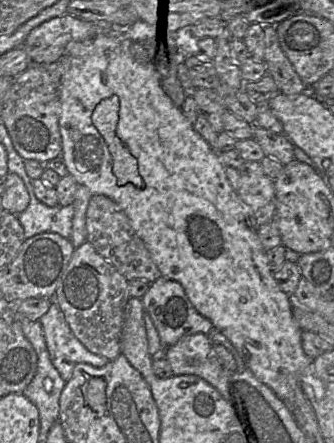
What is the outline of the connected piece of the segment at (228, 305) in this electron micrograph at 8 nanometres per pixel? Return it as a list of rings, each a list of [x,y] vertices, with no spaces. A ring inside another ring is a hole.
[[[100,34],[93,39],[83,42],[70,43],[66,48],[66,54],[69,58],[69,68],[61,78],[59,88],[59,99],[61,104],[61,112],[59,117],[59,130],[62,139],[62,157],[64,164],[71,176],[77,184],[86,186],[93,195],[105,195],[116,202],[124,211],[129,222],[142,239],[148,249],[154,263],[157,265],[162,276],[179,282],[185,290],[190,302],[195,309],[203,316],[208,318],[214,328],[218,329],[225,335],[231,343],[238,349],[246,360],[248,368],[263,383],[268,385],[276,395],[284,402],[287,402],[287,383],[288,378],[299,378],[304,370],[312,363],[313,359],[306,355],[302,347],[301,334],[303,330],[292,314],[291,297],[283,292],[274,277],[274,272],[270,267],[267,252],[263,248],[257,232],[249,226],[249,218],[251,217],[251,208],[240,198],[238,192],[229,182],[225,165],[221,161],[220,154],[214,150],[205,139],[194,129],[194,126],[188,121],[182,110],[176,107],[169,96],[164,92],[160,80],[155,69],[149,61],[139,61],[131,53],[132,41],[125,35],[108,35]],[[112,96],[119,98],[119,118],[116,126],[116,136],[118,136],[127,146],[131,155],[136,158],[138,164],[138,172],[144,180],[144,187],[137,188],[132,183],[123,186],[117,185],[117,179],[112,173],[111,156],[107,146],[93,126],[91,115],[97,104]]]

